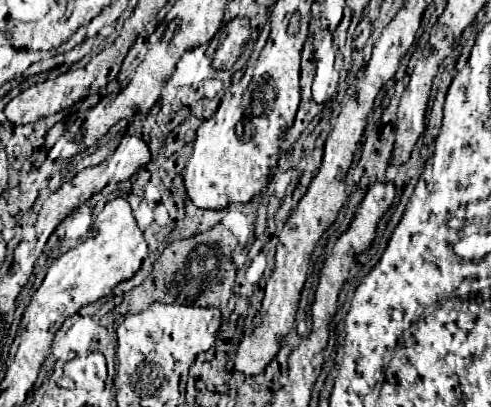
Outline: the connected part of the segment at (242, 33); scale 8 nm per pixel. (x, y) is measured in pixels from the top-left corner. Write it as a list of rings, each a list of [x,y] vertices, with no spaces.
[[[237,17],[225,25],[225,37],[213,55],[213,69],[231,69],[251,37],[249,19]]]

